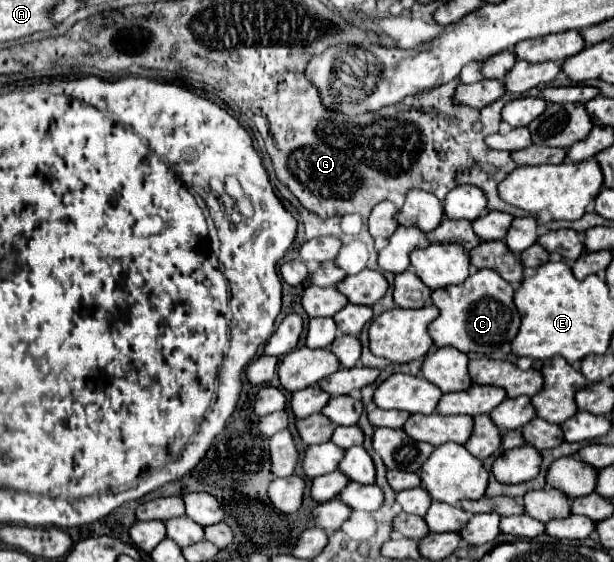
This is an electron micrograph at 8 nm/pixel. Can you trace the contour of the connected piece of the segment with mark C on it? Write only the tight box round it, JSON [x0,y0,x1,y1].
[429,269,521,355]

